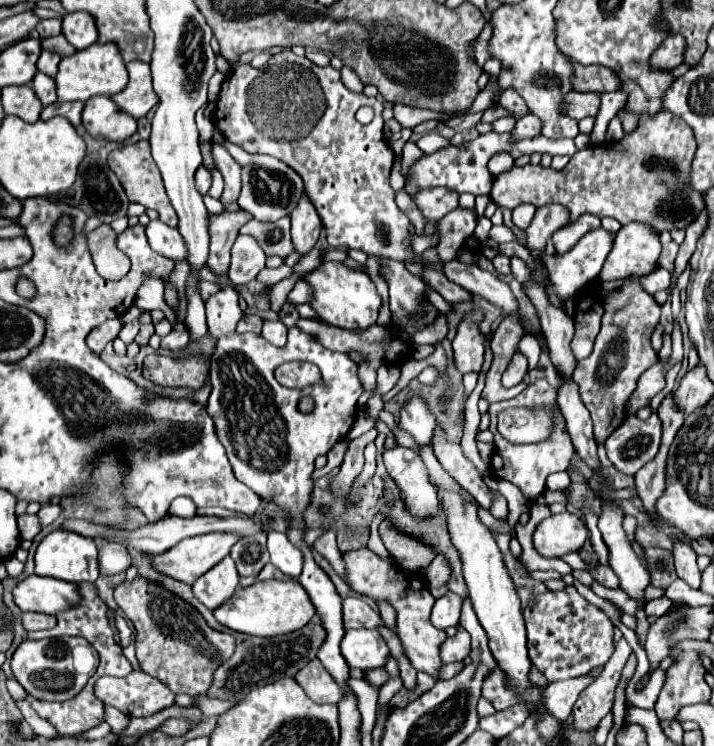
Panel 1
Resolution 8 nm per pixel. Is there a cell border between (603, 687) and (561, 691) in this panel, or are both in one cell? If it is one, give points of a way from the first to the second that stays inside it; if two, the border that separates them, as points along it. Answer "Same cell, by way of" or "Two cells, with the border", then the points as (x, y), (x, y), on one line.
Two cells, with the border (573, 710), (580, 694), (588, 686), (591, 686), (594, 680), (598, 679), (598, 676), (601, 676), (601, 673), (605, 670), (604, 668)

